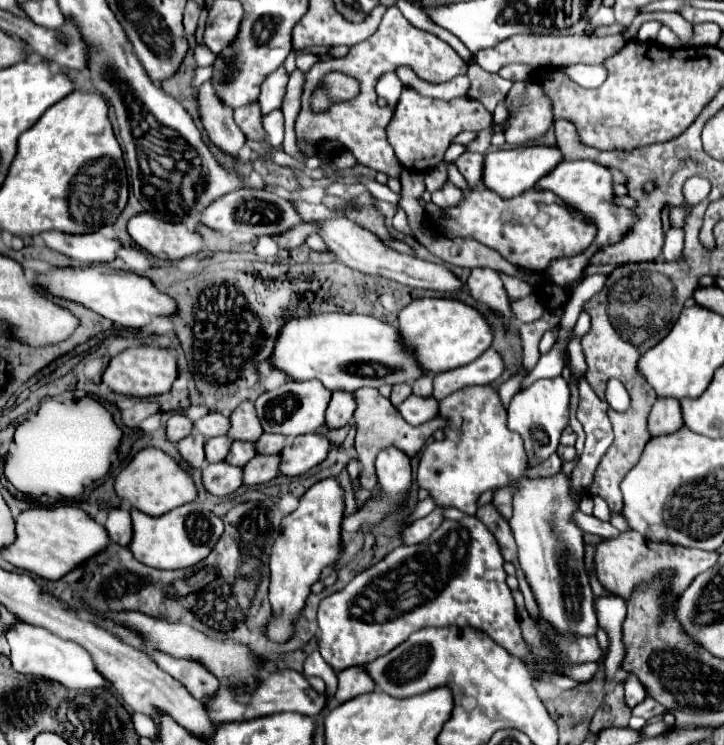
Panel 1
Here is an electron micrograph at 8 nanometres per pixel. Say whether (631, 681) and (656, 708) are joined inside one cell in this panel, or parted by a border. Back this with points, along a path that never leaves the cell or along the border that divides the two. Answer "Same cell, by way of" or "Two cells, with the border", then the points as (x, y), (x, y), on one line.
Two cells, with the border (631, 708), (634, 708), (636, 705), (638, 705), (638, 703), (641, 703), (641, 700), (644, 700), (646, 691)

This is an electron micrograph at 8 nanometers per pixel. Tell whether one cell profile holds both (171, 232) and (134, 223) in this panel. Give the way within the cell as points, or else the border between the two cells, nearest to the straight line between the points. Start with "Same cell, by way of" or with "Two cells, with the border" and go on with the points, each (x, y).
Same cell, by way of (152, 229)

